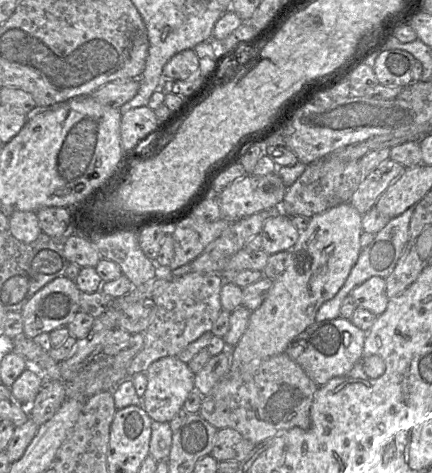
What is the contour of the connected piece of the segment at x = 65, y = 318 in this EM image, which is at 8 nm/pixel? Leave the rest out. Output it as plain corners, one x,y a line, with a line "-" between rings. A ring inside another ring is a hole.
65,276
45,285
21,309
24,335
30,339
41,333
67,327
80,311
81,291

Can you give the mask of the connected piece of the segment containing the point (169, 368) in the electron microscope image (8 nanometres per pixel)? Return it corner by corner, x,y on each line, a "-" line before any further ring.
168,356
153,362
145,375
147,388
142,399
143,409
152,421
169,423
183,409
187,397
194,391
194,374
178,357

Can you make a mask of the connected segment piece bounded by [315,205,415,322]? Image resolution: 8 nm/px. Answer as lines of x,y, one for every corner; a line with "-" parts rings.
415,205
410,206
402,214
392,218
389,222
375,234
373,241
362,248
358,259
352,267
345,283
330,300
326,301
316,313
316,322
336,319
340,316
340,310
343,299
358,285
362,284
373,276
387,278
394,270
399,258
401,257
404,247
409,240
410,219
415,210

